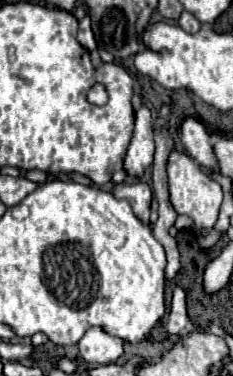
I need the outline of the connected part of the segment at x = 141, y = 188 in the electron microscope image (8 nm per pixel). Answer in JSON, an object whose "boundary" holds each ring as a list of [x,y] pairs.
{"boundary":[[[124,182],[112,188],[114,198],[124,198],[132,204],[134,214],[148,224],[150,218],[150,204],[152,204],[152,188],[146,182]]]}

